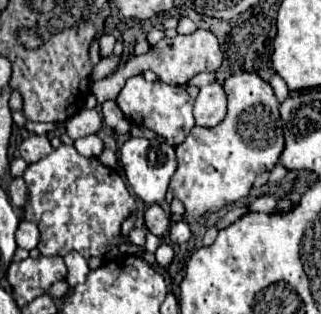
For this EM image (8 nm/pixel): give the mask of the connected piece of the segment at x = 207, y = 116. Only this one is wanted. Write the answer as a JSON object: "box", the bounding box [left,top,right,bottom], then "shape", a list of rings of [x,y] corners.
{"box":[193,82,227,126],"shape":[[[211,82],[199,90],[199,96],[195,98],[193,116],[197,126],[217,126],[227,114],[227,96],[223,90],[223,84]]]}

